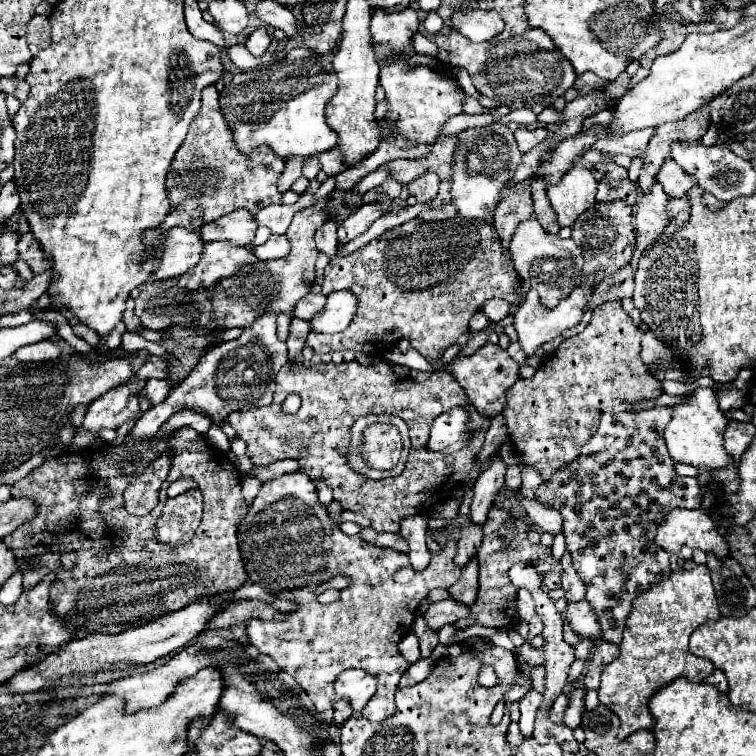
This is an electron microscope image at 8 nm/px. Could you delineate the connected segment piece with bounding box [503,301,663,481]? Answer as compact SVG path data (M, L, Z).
M607 301L593 309L591 323L579 335L565 339L531 379L519 377L519 381L511 385L507 391L507 407L503 409L507 431L523 461L533 465L543 481L579 457L581 445L591 437L593 429L597 429L597 421L603 413L621 413L635 401L655 399L663 393L661 383L649 375L647 365L639 357L641 335L641 327L623 311L621 301Z

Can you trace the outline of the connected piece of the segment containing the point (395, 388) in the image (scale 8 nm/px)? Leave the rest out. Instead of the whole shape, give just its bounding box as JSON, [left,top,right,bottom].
[227,361,490,533]

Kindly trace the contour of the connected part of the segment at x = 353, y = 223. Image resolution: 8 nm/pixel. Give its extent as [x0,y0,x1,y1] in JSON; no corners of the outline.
[337,203,381,243]

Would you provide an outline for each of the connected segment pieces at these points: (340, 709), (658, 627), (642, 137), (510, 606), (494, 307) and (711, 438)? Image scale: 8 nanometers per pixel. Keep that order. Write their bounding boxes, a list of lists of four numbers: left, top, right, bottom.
[[333,697,353,725],[599,561,719,739],[593,129,653,157],[453,507,551,629],[483,299,511,323],[665,389,729,469]]

